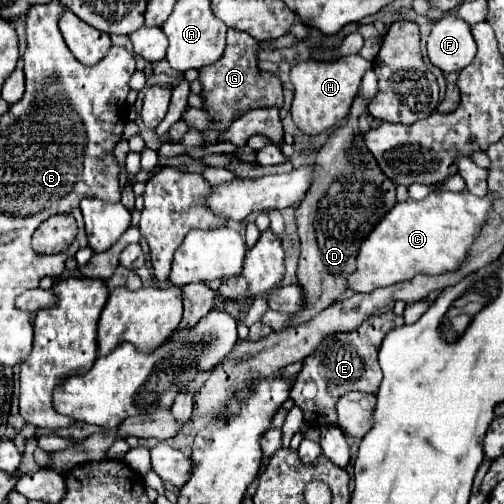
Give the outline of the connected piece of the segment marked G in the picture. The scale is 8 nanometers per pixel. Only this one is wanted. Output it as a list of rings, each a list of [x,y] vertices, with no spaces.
[[[229,29],[223,57],[213,65],[199,69],[199,81],[203,85],[201,97],[205,101],[205,111],[209,111],[211,119],[215,121],[211,129],[203,131],[203,137],[207,139],[207,143],[215,143],[219,139],[219,131],[229,127],[231,115],[235,111],[241,111],[241,109],[247,111],[247,109],[259,109],[259,107],[283,107],[283,87],[279,77],[261,77],[261,71],[257,67],[259,63],[257,53],[261,51],[261,43],[267,43],[267,41],[257,41],[249,33]]]

